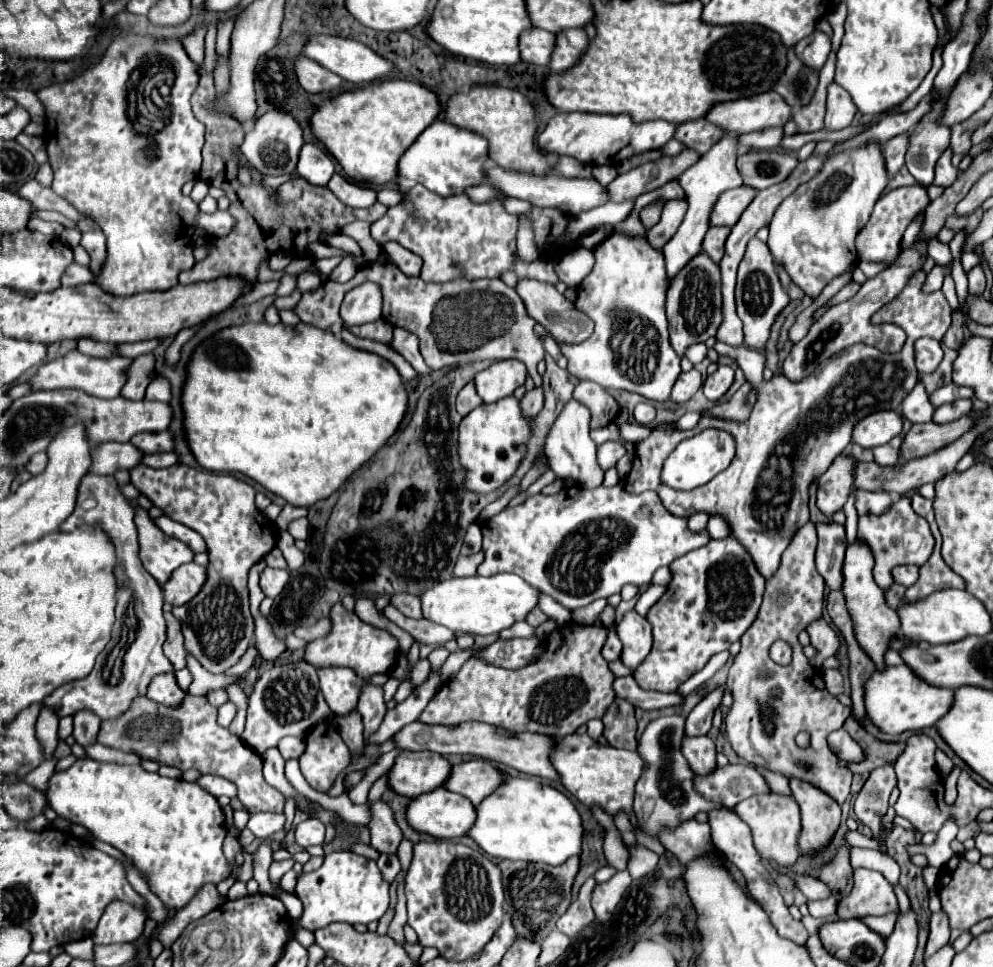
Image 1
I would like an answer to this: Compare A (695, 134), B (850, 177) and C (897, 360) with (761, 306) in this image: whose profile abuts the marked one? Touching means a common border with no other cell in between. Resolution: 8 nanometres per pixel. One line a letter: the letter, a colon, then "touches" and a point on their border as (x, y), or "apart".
A: apart
B: touches (771, 254)
C: touches (752, 348)

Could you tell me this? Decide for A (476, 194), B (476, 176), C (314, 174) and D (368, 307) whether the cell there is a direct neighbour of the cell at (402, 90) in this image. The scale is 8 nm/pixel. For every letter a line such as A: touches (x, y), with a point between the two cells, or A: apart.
A: apart
B: touches (410, 146)
C: touches (328, 152)
D: apart

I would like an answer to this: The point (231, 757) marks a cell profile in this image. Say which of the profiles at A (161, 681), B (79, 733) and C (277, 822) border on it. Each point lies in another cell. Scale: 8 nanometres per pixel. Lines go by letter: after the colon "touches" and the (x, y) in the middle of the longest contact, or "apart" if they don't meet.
A: touches (164, 704)
B: touches (98, 731)
C: touches (266, 812)

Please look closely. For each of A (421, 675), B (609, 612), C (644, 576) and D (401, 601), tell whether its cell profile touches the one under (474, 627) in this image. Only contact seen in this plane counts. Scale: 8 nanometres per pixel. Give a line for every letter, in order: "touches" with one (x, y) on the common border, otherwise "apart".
A: apart
B: apart
C: touches (515, 574)
D: touches (420, 607)

